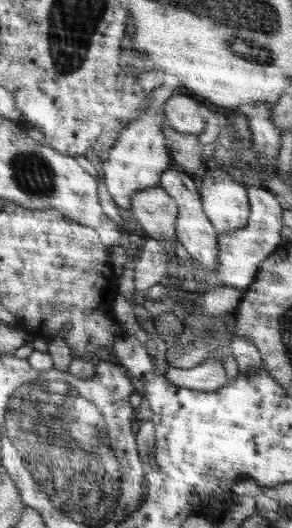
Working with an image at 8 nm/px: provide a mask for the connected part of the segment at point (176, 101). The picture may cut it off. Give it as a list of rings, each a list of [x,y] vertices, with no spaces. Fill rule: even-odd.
[[[172,95],[163,106],[166,123],[176,132],[201,135],[205,128],[205,121],[199,113],[199,105],[195,97]]]

